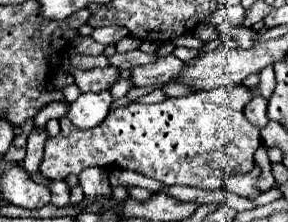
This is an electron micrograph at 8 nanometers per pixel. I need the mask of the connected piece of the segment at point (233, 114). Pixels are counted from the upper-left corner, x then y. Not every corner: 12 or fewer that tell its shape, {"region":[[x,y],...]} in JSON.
{"region":[[246,85],[60,119],[40,173],[222,189],[254,169]]}

